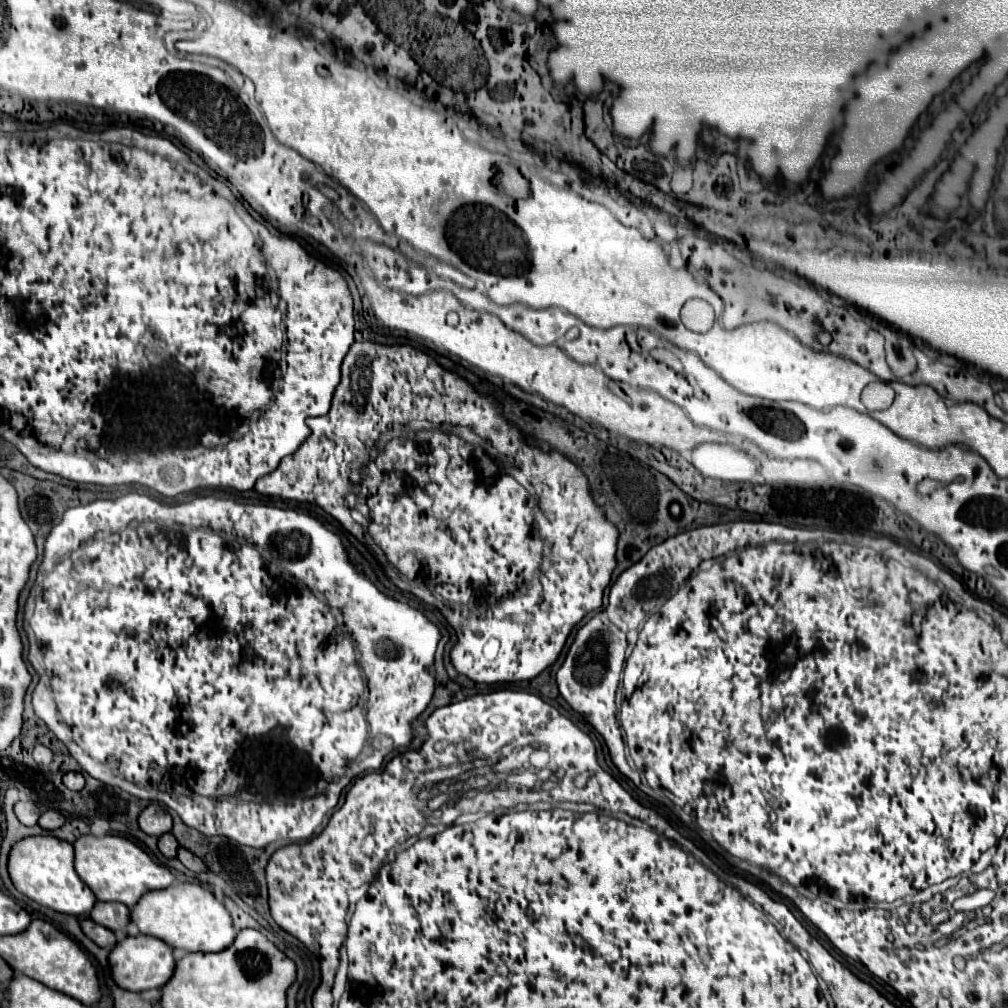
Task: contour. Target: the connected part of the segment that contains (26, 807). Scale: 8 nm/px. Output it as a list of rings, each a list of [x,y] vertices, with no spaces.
[[[18,802],[18,804],[14,806],[14,812],[16,812],[18,820],[20,820],[24,826],[34,826],[34,824],[38,824],[40,810],[36,808],[34,802]]]

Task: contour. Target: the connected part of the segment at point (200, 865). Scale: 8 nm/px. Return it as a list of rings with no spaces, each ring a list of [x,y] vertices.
[[[178,848],[178,860],[188,868],[188,870],[192,870],[192,872],[204,872],[206,870],[206,866],[204,866],[204,862],[198,858],[198,856],[194,856],[192,852],[188,852],[186,848]]]

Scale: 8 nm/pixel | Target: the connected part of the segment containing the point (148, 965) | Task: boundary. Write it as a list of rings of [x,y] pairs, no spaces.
[[[128,936],[122,942],[118,942],[112,952],[110,952],[110,966],[112,966],[112,976],[118,986],[132,990],[132,992],[144,992],[150,988],[162,988],[174,974],[176,968],[176,958],[174,950],[162,942],[160,938],[154,936]]]

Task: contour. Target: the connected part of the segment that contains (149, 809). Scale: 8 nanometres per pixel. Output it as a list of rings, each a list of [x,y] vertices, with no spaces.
[[[150,804],[142,810],[140,818],[138,818],[140,828],[150,834],[150,836],[162,836],[166,832],[170,832],[172,828],[172,816],[168,814],[168,810],[160,804]]]

